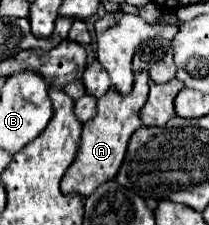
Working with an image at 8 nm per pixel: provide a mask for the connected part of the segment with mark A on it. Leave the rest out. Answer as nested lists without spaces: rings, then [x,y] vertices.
[[[139,73],[139,75],[135,75],[133,91],[127,97],[117,93],[115,89],[109,89],[107,95],[103,95],[97,101],[97,115],[95,115],[95,119],[87,121],[83,125],[81,145],[75,155],[75,161],[71,163],[71,167],[67,169],[67,173],[61,179],[63,195],[77,193],[81,197],[89,197],[101,183],[107,183],[117,175],[117,171],[123,163],[125,151],[127,151],[129,137],[135,133],[135,129],[139,129],[143,125],[139,119],[139,111],[145,105],[147,95],[149,95],[147,83],[149,83],[147,73]]]

